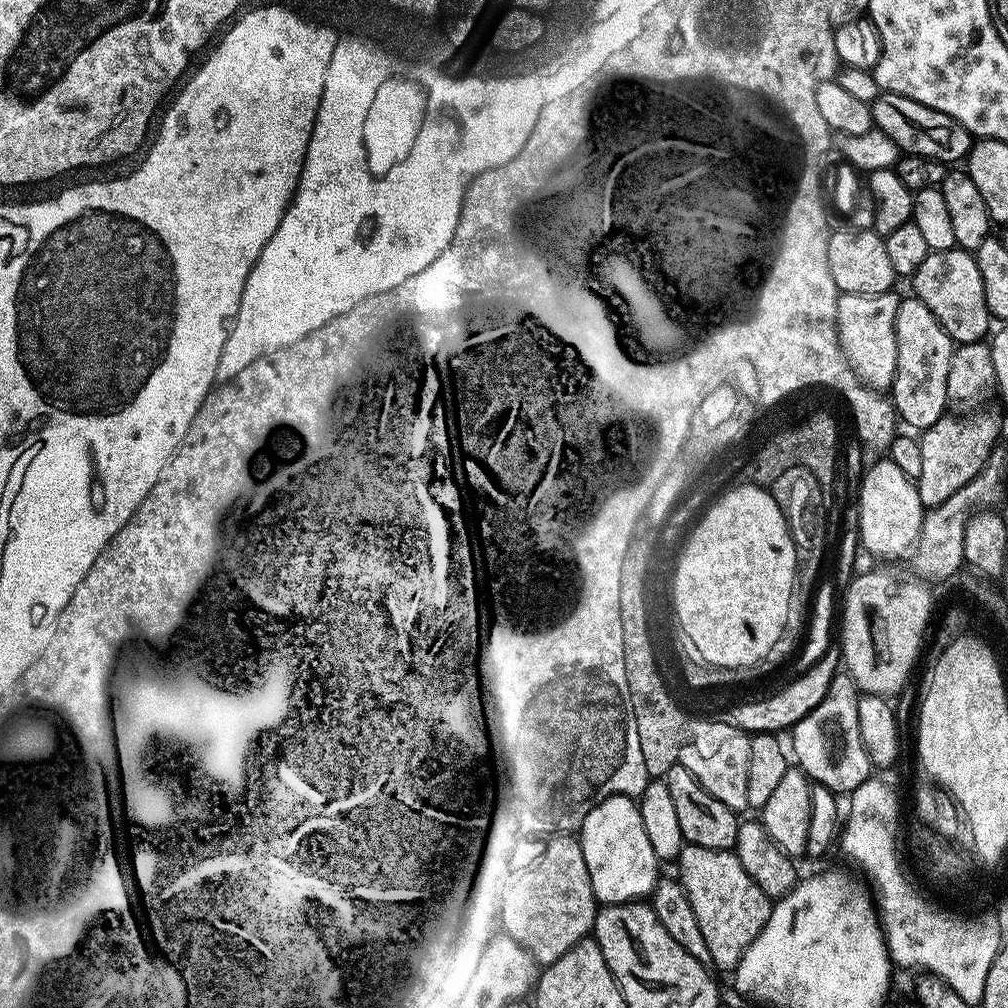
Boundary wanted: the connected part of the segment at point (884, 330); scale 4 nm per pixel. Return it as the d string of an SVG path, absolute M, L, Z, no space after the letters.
M893 290L882 294L850 294L840 297L838 327L848 364L856 372L861 384L877 390L891 389L898 366L898 338L896 319L901 293Z

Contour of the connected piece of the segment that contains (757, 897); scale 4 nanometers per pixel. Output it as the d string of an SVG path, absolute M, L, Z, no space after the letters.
M685 843L678 867L678 879L690 898L694 918L698 918L698 926L702 929L702 938L706 938L706 950L710 950L712 964L735 969L746 949L766 926L773 901L760 889L758 882L742 870L742 862L738 862L735 851L706 850L706 846Z

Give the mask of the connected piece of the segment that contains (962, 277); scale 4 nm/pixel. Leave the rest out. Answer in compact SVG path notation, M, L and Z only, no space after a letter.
M958 247L945 252L929 251L926 262L910 277L910 284L914 295L927 305L957 345L978 342L989 335L988 324L993 319L986 306L986 286L982 286L982 273L971 251Z

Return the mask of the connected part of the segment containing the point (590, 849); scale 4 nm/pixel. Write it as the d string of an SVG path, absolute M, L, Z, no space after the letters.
M611 796L586 814L578 839L590 870L590 886L597 901L606 904L630 904L651 897L656 888L658 861L642 826L640 805L631 796Z

